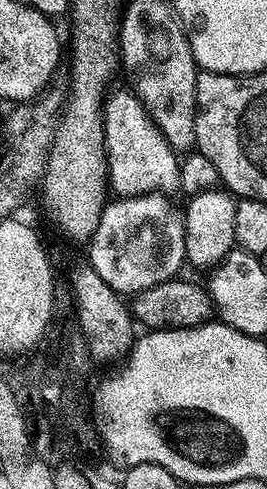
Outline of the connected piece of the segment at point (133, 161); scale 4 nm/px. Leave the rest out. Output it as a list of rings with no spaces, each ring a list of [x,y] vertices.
[[[112,90],[103,104],[103,140],[107,150],[107,182],[110,190],[119,197],[153,194],[171,197],[179,191],[180,156],[163,140],[163,135],[148,118],[139,99],[130,90],[122,90]]]

